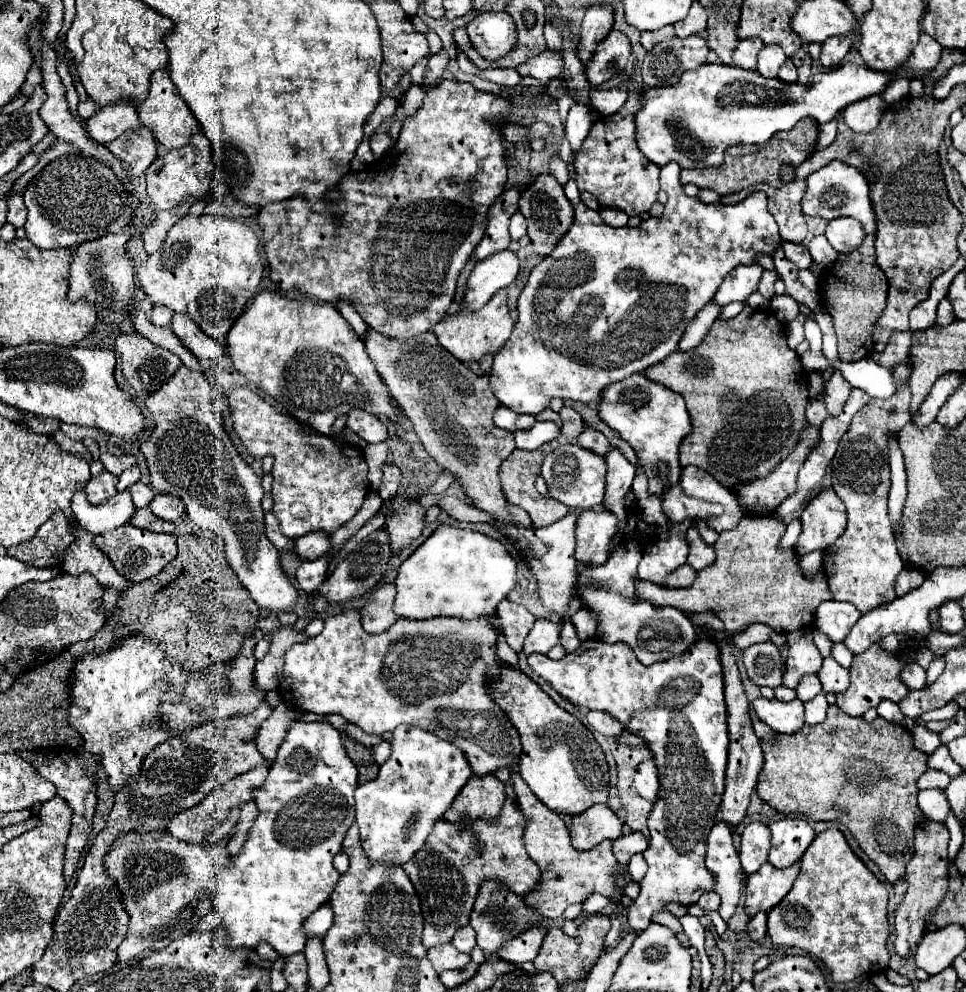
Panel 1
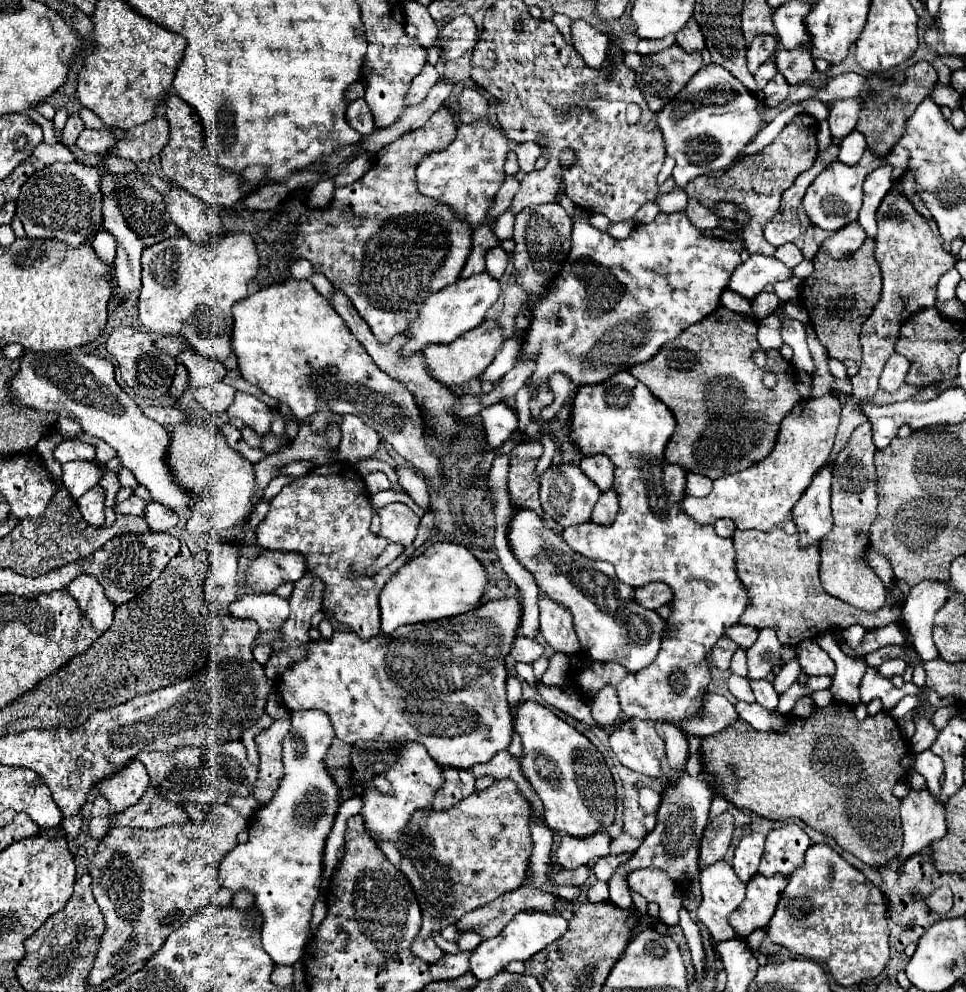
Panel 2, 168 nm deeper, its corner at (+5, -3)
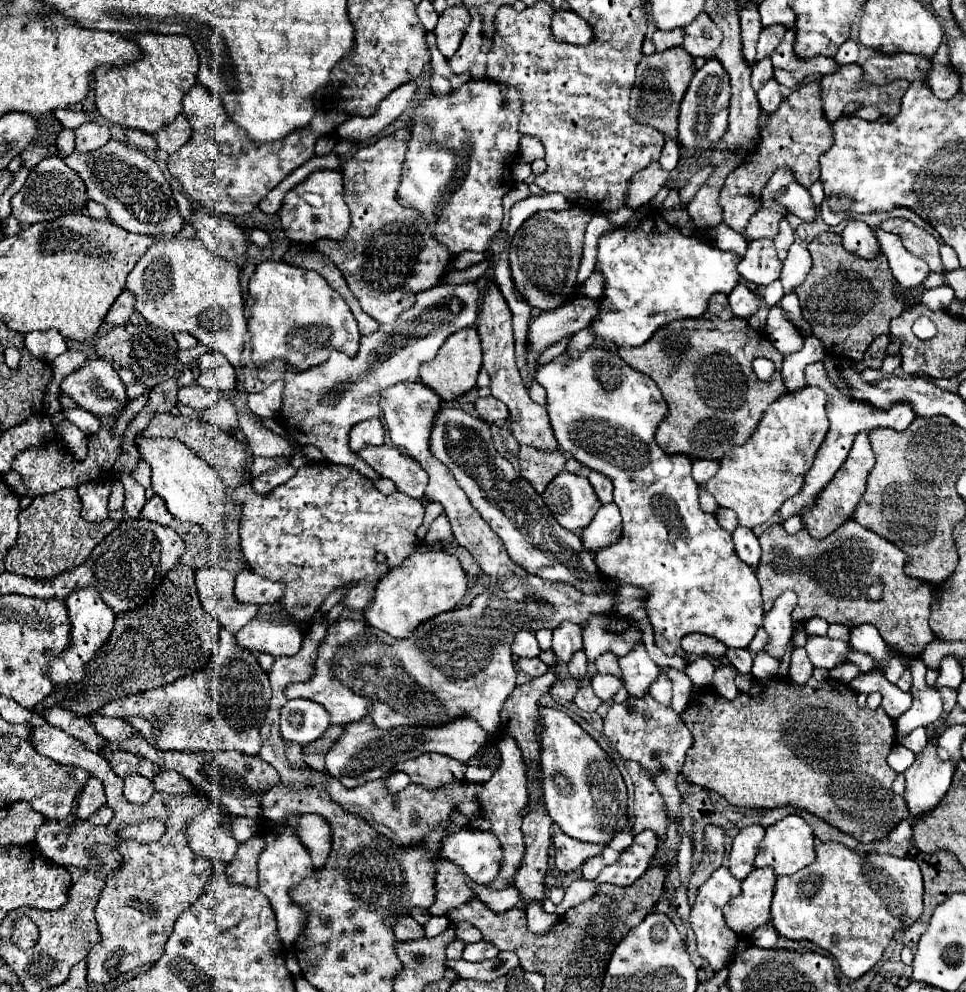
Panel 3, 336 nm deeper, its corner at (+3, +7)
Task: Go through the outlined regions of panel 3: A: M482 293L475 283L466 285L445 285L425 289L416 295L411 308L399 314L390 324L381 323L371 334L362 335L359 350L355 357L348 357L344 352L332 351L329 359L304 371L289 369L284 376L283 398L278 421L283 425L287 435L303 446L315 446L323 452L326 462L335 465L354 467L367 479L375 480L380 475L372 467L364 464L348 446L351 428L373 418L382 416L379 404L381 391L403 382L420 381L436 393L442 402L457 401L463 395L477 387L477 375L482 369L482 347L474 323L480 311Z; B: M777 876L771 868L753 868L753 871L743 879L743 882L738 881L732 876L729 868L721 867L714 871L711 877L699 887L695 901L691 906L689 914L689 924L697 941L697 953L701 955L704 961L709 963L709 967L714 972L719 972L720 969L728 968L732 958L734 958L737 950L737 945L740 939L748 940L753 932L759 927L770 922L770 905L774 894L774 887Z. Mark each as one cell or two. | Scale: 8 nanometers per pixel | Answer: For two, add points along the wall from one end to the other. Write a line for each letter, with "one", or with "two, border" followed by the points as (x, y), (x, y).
A: two, border (473, 326), (460, 328), (439, 347), (433, 358), (419, 369), (420, 380)
B: two, border (742, 882), (740, 884), (740, 891), (722, 908), (724, 923), (740, 938)

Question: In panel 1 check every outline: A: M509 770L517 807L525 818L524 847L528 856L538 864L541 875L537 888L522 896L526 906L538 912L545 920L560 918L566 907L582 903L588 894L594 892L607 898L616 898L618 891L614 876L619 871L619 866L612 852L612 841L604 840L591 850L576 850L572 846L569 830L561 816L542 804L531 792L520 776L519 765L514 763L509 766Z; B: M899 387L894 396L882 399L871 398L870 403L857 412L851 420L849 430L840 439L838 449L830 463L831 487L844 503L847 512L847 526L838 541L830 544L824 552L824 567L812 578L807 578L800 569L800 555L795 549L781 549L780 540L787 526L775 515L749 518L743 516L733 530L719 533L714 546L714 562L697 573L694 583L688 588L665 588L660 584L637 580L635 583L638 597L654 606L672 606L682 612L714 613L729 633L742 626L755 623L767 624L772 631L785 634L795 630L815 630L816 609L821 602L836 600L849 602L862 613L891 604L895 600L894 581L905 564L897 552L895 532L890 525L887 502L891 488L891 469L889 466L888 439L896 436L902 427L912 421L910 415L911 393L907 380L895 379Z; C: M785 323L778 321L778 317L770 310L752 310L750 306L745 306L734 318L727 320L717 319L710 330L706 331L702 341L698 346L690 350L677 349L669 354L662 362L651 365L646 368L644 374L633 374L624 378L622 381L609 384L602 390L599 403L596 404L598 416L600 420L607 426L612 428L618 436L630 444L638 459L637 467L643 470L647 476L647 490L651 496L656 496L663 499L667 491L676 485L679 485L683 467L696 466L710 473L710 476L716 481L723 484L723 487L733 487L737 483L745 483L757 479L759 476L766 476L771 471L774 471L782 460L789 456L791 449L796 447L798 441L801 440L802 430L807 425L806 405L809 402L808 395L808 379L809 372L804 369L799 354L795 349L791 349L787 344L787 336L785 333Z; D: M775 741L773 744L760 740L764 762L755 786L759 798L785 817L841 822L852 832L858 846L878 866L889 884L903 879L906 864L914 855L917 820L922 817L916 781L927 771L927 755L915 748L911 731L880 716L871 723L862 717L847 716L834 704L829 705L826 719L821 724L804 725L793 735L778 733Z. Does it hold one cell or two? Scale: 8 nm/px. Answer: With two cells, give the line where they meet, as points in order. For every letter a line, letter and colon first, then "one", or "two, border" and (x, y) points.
A: one
B: two, border (823, 569), (830, 594), (833, 598)
C: two, border (643, 375), (675, 391), (686, 406), (691, 427), (678, 446), (678, 461), (682, 467)
D: one

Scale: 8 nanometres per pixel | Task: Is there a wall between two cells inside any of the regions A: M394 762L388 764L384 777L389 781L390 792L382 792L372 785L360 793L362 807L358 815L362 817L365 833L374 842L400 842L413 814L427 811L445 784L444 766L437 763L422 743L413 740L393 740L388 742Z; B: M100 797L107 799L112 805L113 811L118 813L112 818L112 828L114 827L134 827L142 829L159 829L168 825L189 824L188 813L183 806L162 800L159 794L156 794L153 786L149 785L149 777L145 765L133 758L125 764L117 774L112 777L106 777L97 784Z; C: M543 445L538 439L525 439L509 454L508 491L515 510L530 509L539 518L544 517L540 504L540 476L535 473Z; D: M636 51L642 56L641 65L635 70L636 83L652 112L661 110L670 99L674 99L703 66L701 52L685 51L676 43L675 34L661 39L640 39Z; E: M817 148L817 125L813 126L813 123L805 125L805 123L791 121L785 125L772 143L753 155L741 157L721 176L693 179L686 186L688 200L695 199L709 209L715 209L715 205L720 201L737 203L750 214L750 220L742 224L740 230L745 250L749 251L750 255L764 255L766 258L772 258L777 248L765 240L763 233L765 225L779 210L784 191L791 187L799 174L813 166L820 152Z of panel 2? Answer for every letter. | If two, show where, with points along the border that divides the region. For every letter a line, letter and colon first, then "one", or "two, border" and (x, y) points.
A: one
B: two, border (150, 786), (133, 805), (129, 805), (118, 814)
C: one
D: two, border (675, 41), (662, 50), (641, 55)
E: one

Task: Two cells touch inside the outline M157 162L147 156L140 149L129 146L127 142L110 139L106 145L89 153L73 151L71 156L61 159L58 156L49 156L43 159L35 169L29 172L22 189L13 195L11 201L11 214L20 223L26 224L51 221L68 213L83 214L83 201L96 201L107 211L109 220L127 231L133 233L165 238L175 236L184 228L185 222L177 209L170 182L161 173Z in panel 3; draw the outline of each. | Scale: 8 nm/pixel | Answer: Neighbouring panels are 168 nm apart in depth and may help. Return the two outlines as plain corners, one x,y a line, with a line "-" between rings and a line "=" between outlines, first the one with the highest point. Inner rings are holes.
110,139
106,145
89,153
74,150
64,161
83,181
88,200
102,205
109,220
119,227
133,233
165,238
175,236
186,225
177,209
174,190
157,162
127,142
=
49,156
29,172
25,185
10,201
10,215
20,223
32,224
51,221
68,213
83,214
83,201
88,201
88,195
83,181
66,165
64,159

